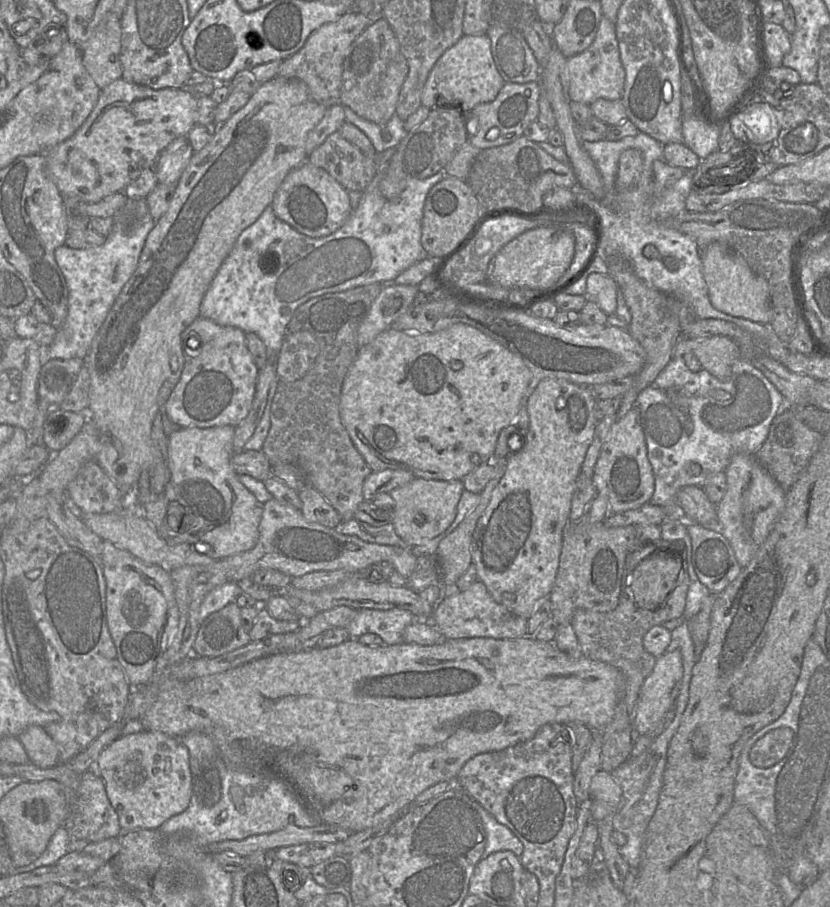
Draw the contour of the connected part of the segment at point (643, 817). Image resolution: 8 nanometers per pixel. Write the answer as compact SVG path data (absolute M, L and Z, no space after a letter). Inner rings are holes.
M680 716L674 717L674 722L672 724L672 718L670 719L667 726L652 740L649 748L640 755L630 756L624 763L618 766L615 770L613 770L610 774L612 777L620 784L623 795L622 800L619 806L618 811L612 816L612 827L613 830L617 830L622 832L626 838L626 843L619 847L619 852L622 857L626 860L629 867L632 871L636 871L640 861L641 861L641 853L645 838L645 833L647 826L656 810L658 799L660 795L660 791L663 784L663 773L667 763L667 752L669 743L677 731L677 728L680 723Z

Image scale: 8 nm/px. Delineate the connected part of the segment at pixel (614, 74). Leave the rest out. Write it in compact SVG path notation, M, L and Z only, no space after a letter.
M603 16L592 44L583 52L567 58L571 101L590 105L598 99L621 100L625 82L615 23Z

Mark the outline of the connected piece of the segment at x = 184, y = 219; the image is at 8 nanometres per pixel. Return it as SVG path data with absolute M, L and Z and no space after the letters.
M276 76L264 83L240 110L217 127L210 142L194 153L177 182L168 210L149 233L137 269L117 297L85 358L91 387L90 402L84 415L95 423L102 443L95 460L123 497L134 491L137 496L143 471L148 471L152 493L161 495L165 491L170 471L152 438L152 426L184 368L181 334L200 316L202 300L240 234L272 204L286 176L307 161L307 137L326 110L312 99L307 86L300 80Z

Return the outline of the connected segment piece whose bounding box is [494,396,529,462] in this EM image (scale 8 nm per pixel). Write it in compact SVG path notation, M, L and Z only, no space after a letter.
M527 396L523 400L515 420L501 430L494 452L494 461L505 461L508 457L520 452L525 446L529 430L526 398Z

